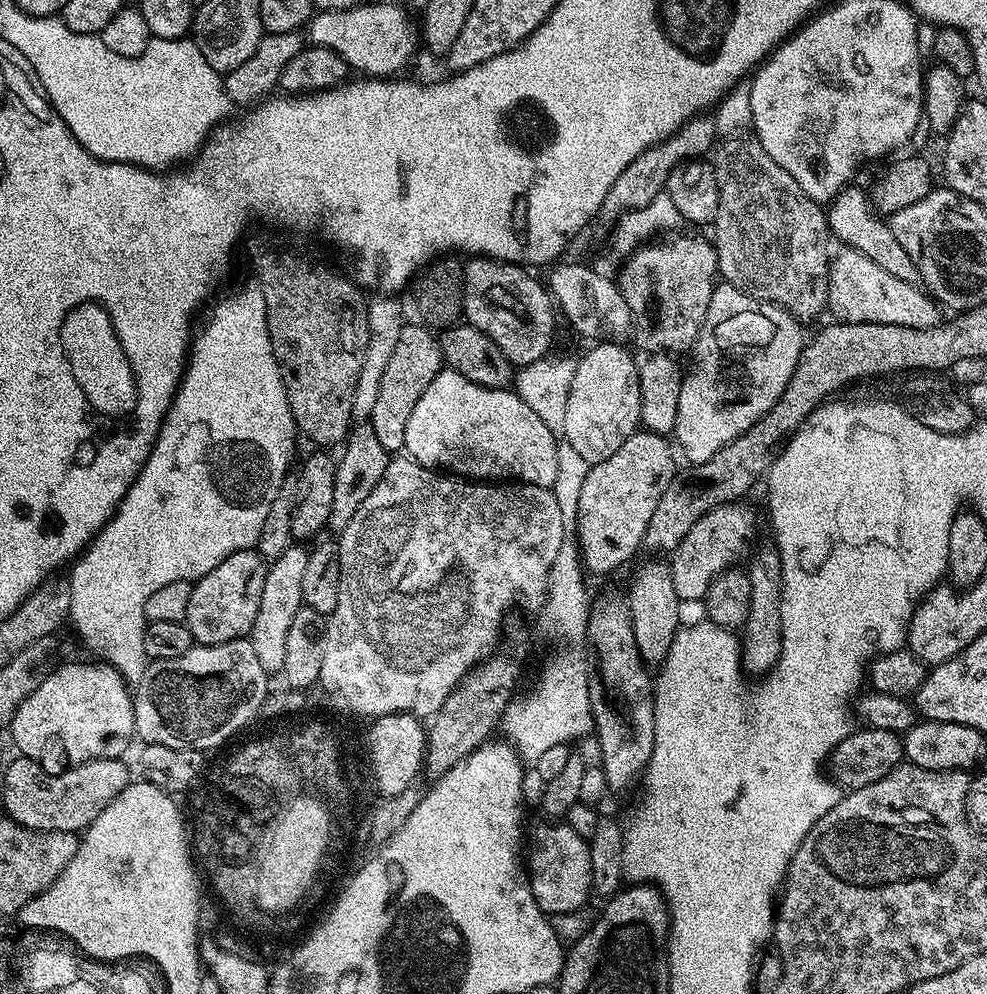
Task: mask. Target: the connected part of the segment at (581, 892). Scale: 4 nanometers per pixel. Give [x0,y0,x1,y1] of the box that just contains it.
[526,822,592,917]

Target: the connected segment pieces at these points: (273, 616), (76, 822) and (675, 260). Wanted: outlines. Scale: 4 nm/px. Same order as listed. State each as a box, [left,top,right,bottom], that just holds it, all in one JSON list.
[[250,543,309,673],[4,755,130,833],[618,234,718,354]]

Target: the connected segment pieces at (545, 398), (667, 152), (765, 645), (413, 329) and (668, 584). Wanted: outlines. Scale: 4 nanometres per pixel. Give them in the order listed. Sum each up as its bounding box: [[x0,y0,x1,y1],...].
[[514,354,590,522],[603,114,717,218],[742,546,782,678],[370,323,445,454],[626,558,682,666]]

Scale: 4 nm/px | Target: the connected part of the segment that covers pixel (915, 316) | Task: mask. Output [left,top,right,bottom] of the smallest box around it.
[827,246,942,328]

